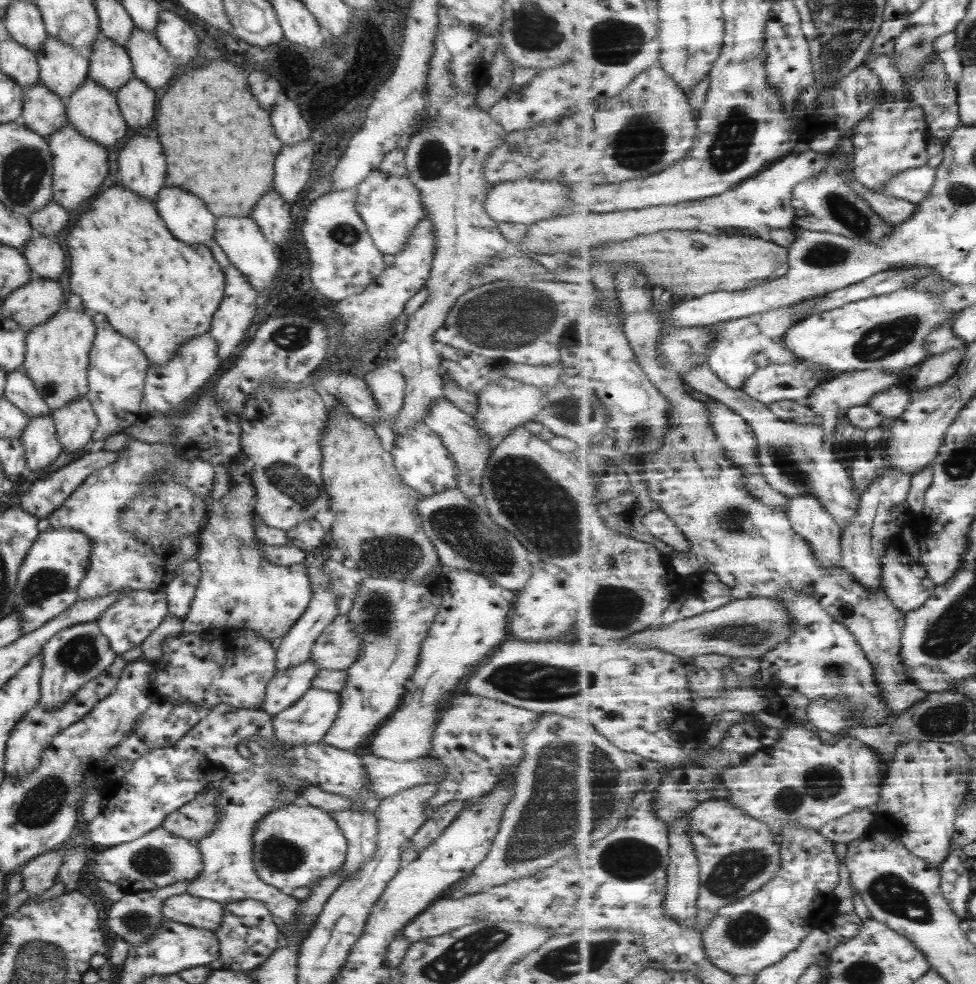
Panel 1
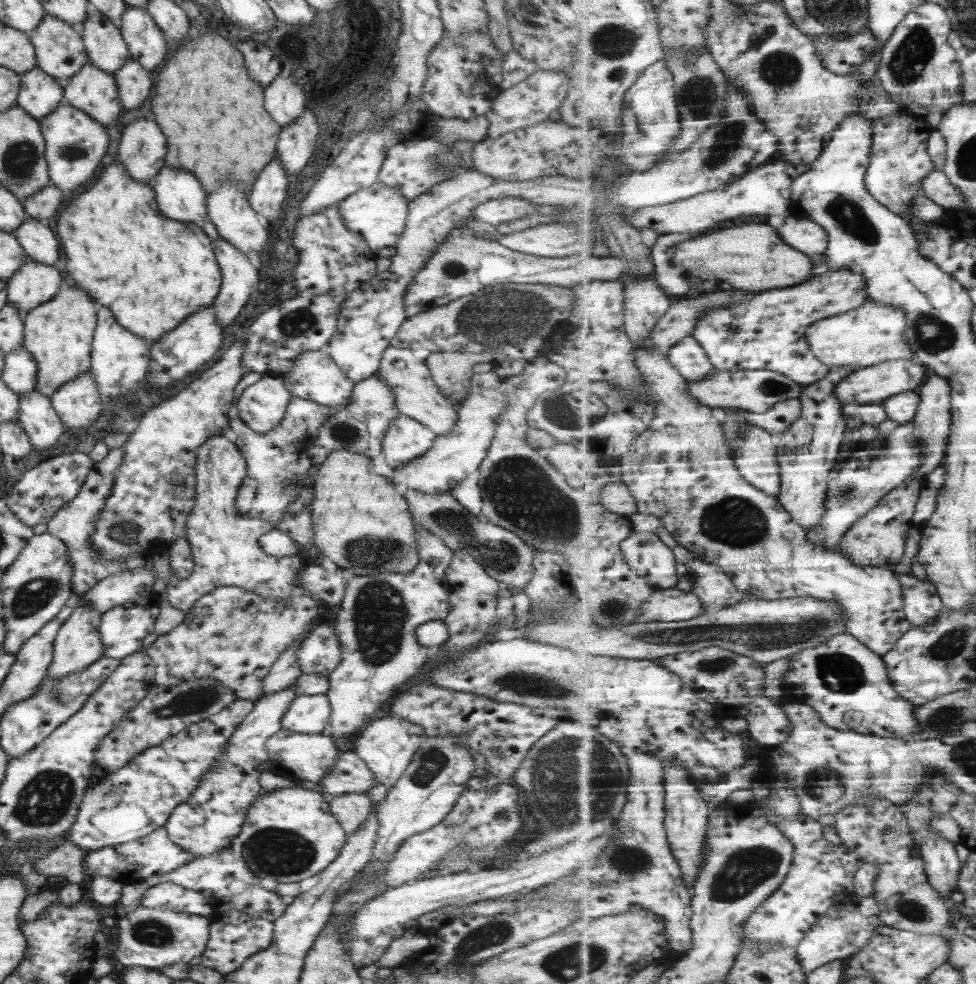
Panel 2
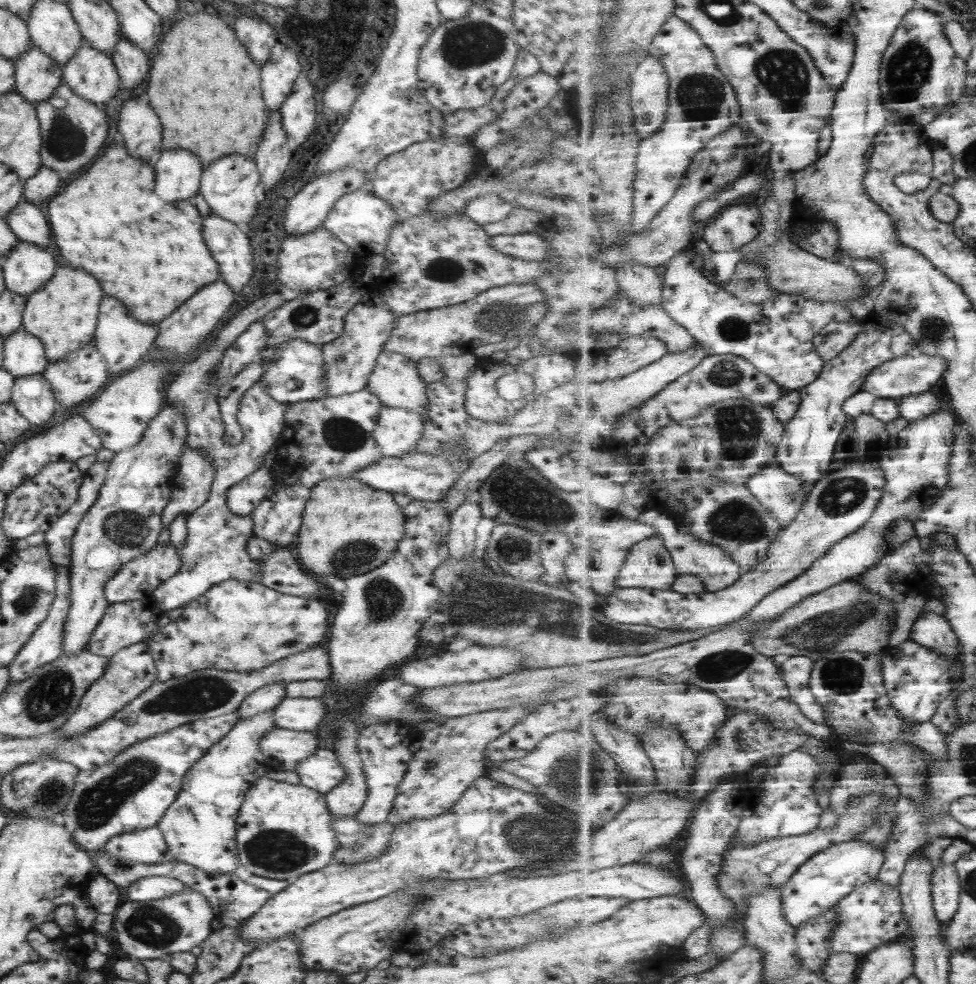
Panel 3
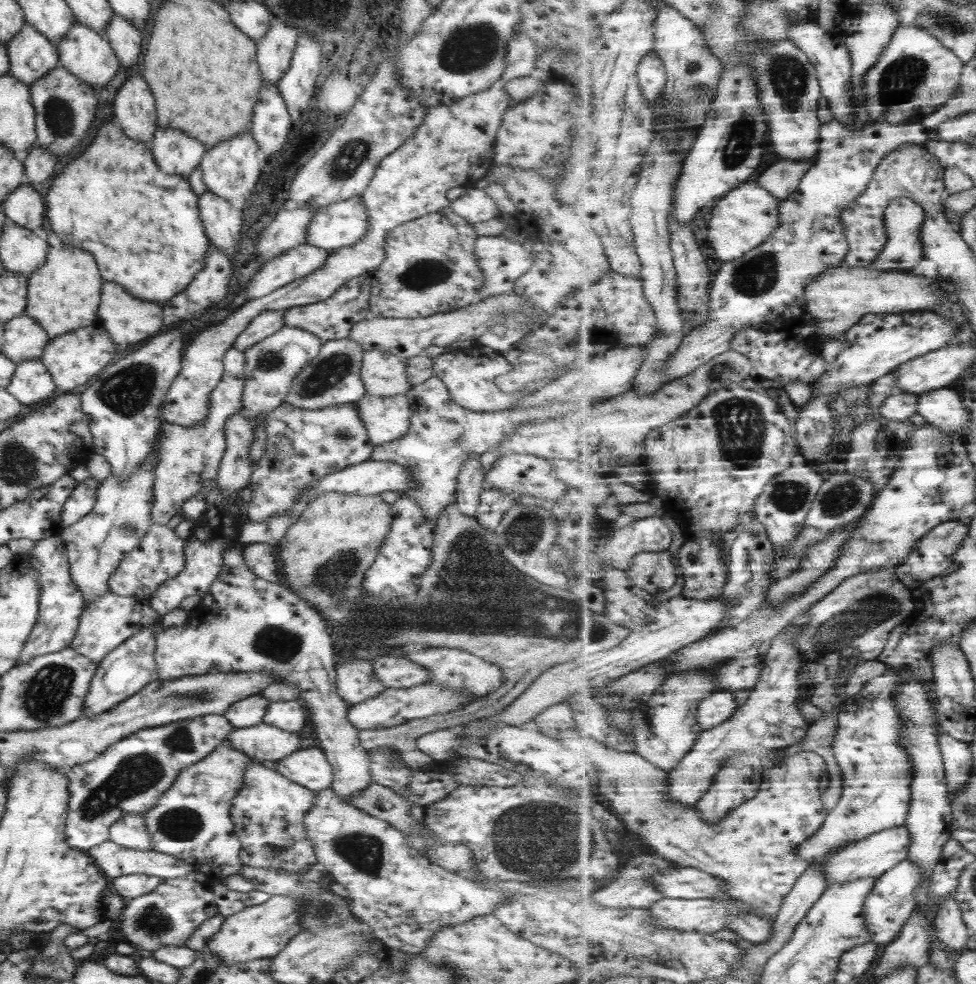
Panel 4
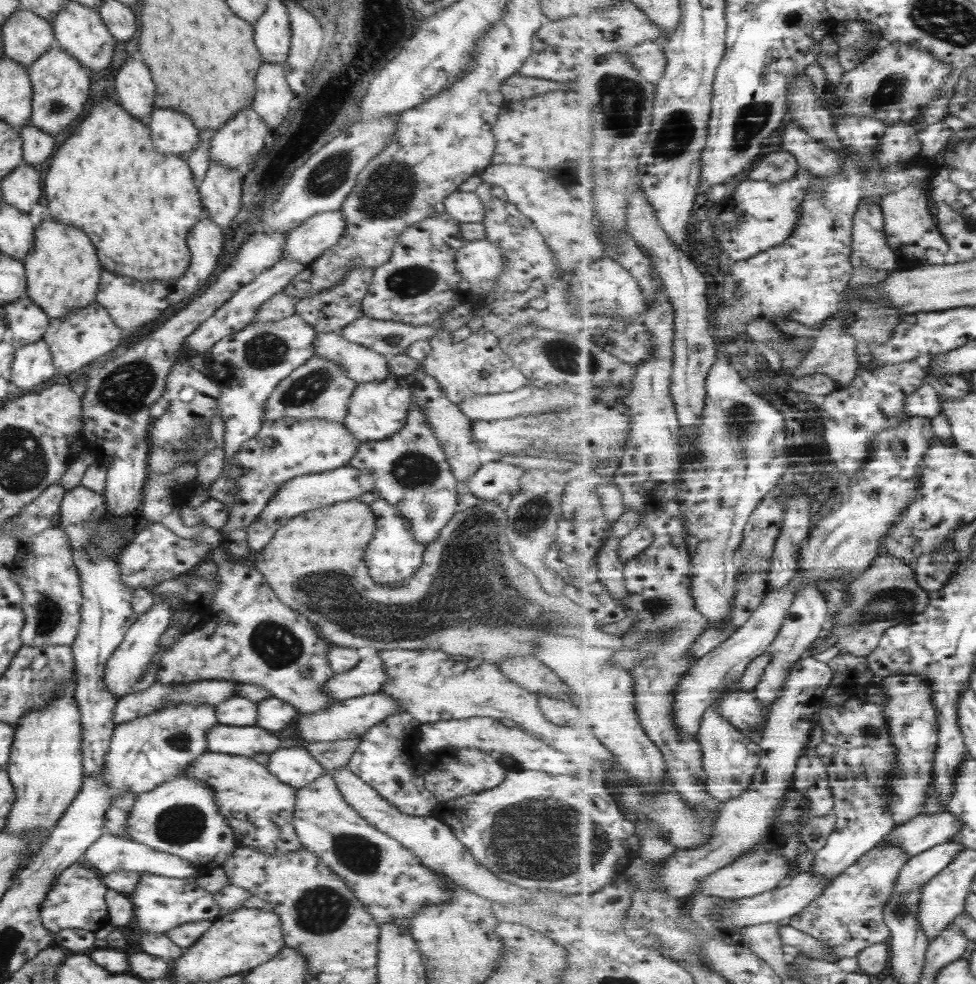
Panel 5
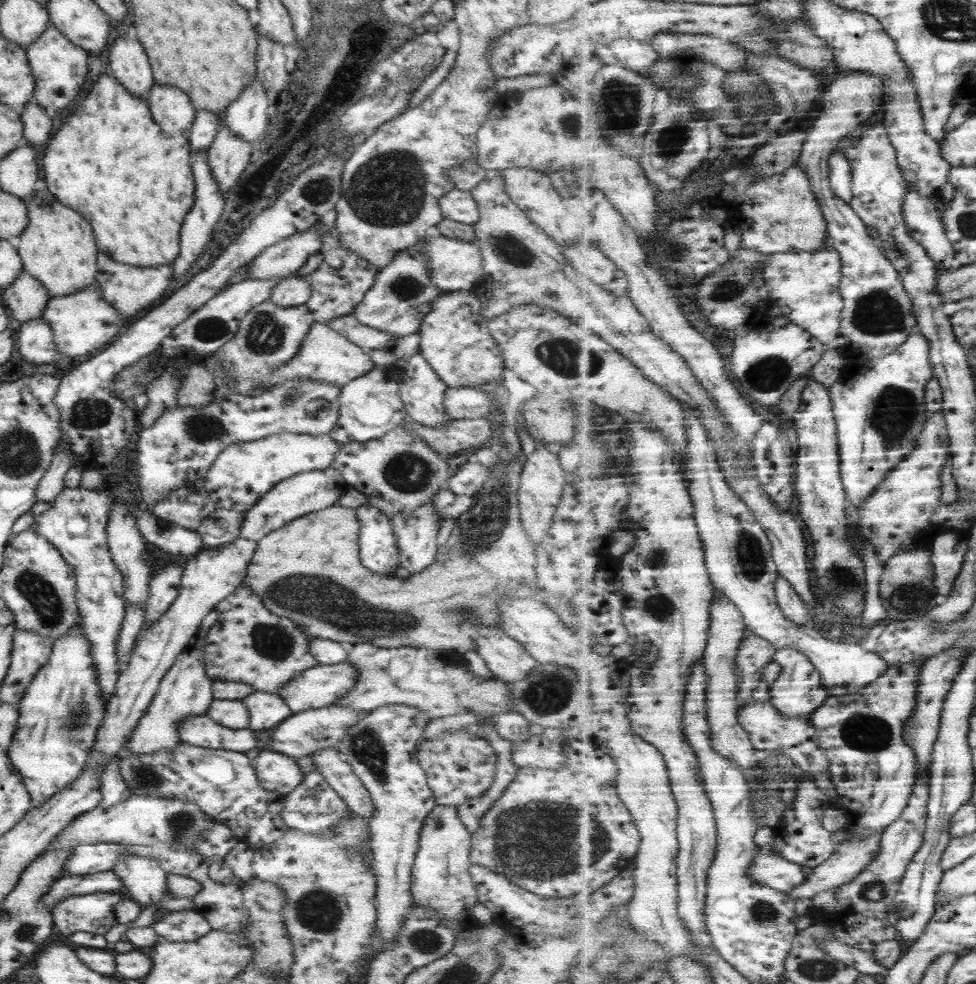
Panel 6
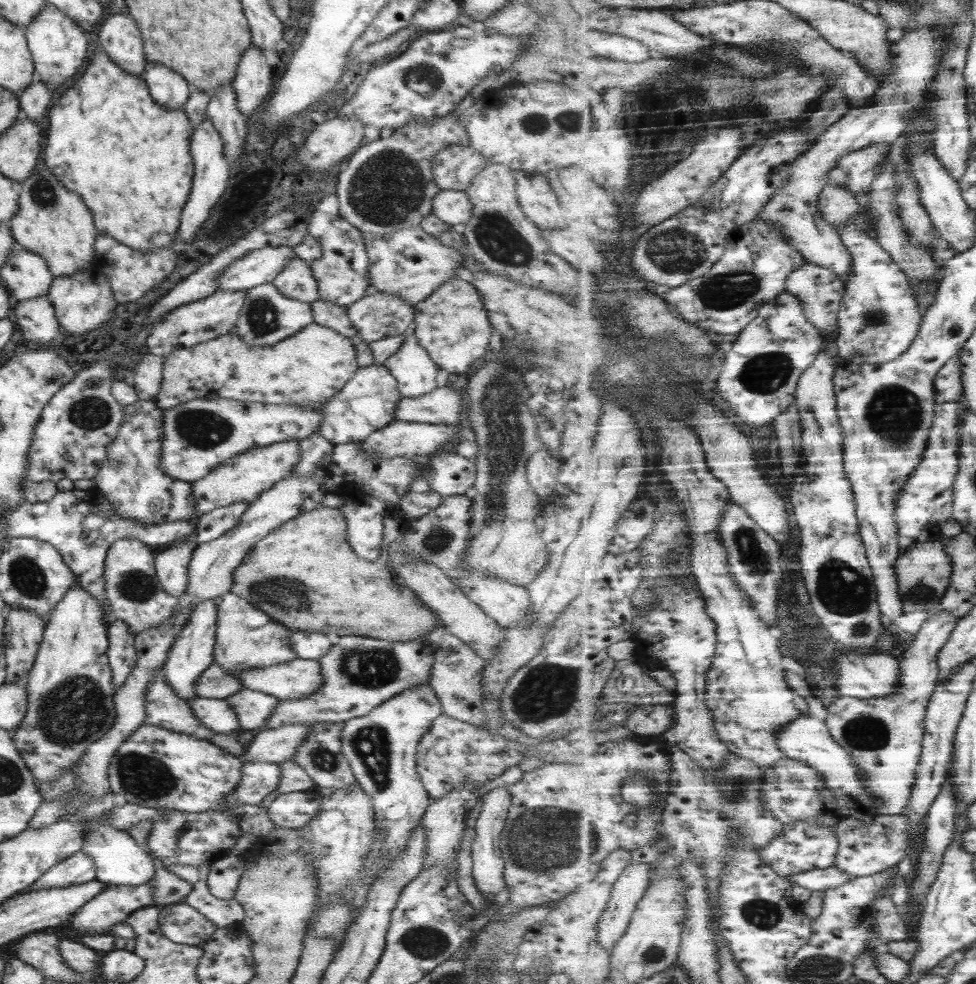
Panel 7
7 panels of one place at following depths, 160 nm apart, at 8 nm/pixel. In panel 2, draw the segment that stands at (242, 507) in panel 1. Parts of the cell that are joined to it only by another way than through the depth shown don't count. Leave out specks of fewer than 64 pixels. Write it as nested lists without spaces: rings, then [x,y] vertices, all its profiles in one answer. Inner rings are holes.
[[[221,430],[214,432],[197,447],[194,505],[185,519],[184,528],[193,566],[187,578],[169,577],[166,584],[169,606],[188,612],[198,598],[218,586],[236,586],[265,598],[287,598],[299,593],[299,588],[296,588],[296,576],[302,568],[299,557],[295,554],[291,558],[277,558],[265,554],[257,544],[257,539],[273,526],[257,518],[237,516],[235,499],[245,475],[244,458]]]

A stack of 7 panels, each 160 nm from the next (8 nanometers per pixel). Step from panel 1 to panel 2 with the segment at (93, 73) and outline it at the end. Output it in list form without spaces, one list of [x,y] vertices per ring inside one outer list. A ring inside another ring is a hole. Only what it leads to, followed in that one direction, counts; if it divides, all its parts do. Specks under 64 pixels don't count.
[[[100,12],[93,16],[86,14],[78,30],[88,56],[87,62],[99,70],[113,74],[130,58],[119,27]]]

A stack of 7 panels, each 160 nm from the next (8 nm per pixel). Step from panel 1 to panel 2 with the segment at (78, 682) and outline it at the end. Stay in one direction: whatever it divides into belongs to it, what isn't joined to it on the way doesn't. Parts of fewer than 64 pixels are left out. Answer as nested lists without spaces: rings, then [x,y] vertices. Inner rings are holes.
[[[79,596],[76,609],[61,623],[52,644],[52,659],[47,667],[46,676],[63,678],[66,674],[83,670],[102,655],[99,638],[100,614]]]

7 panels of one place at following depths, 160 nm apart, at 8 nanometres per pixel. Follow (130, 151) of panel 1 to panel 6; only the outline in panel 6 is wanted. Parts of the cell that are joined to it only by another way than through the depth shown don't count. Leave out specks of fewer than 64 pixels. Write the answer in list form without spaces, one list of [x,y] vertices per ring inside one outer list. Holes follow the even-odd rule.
[[[133,32],[120,35],[108,47],[107,70],[129,94],[145,98],[151,88],[151,67],[139,42],[131,42]]]

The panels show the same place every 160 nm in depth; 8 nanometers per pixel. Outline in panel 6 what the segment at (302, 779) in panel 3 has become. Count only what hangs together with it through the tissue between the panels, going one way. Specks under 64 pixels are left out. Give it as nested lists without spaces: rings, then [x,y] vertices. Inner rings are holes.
[[[264,748],[254,759],[252,768],[257,786],[269,794],[286,795],[303,780],[295,759]]]

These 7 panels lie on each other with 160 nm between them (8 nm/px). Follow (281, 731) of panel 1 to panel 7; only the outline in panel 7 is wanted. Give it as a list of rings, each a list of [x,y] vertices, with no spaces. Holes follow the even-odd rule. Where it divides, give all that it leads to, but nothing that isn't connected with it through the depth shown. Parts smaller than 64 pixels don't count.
[[[241,687],[223,700],[233,711],[239,731],[261,729],[277,705],[277,699],[258,690]]]

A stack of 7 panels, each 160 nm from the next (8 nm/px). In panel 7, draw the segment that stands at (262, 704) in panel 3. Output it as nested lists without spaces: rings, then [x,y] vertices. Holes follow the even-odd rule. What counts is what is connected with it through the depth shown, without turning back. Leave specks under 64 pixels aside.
[[[196,696],[187,702],[193,718],[213,735],[239,732],[233,711],[223,699]]]

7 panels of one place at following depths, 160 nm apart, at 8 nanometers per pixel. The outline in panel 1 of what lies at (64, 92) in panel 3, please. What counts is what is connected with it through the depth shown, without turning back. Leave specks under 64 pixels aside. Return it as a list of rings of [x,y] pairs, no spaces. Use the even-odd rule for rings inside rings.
[[[67,122],[53,134],[46,136],[45,140],[51,155],[52,201],[65,210],[77,210],[99,192],[107,176],[108,151],[94,140],[81,136]]]

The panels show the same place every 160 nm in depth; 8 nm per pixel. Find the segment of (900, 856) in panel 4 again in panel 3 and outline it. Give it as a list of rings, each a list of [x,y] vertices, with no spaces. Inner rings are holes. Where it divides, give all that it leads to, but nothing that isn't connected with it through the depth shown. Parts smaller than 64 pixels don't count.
[[[857,839],[837,844],[811,858],[785,883],[783,890],[784,917],[797,930],[808,920],[823,914],[858,886],[877,878],[887,862],[886,849],[873,847],[873,842]]]

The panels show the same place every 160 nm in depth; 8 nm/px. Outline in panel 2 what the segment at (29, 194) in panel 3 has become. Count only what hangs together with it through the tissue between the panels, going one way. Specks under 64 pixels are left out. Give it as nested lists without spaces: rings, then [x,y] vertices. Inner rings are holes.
[[[46,184],[35,194],[30,194],[23,202],[22,207],[26,216],[36,218],[39,222],[52,225],[61,209],[61,196],[63,192],[52,184]]]

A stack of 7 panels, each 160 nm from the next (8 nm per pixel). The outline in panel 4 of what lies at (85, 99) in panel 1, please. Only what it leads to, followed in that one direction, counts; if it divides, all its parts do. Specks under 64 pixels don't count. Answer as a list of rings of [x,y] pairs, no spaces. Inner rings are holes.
[[[75,20],[67,34],[64,34],[64,37],[55,45],[55,49],[58,52],[58,65],[75,78],[93,87],[97,92],[116,76],[118,68],[121,67],[109,43],[102,38],[100,33],[93,32],[88,26],[83,26]]]

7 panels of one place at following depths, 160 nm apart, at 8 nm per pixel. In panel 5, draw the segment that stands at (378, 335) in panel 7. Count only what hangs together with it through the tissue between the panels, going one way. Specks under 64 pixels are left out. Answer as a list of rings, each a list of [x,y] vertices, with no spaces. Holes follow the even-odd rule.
[[[443,212],[424,218],[417,223],[417,226],[407,226],[399,233],[397,246],[393,246],[388,262],[372,270],[371,281],[359,307],[362,316],[375,320],[402,322],[411,326],[431,325],[437,322],[445,311],[467,302],[465,298],[470,292],[469,283],[457,274],[453,266],[453,254],[464,244],[457,230],[457,224],[454,218]]]

